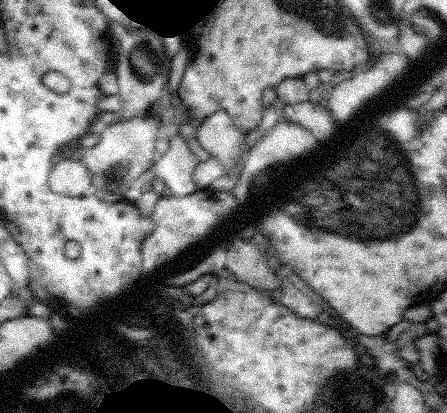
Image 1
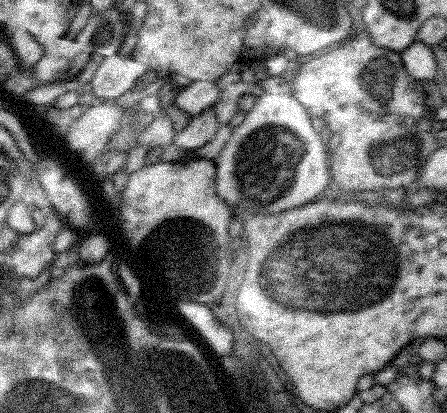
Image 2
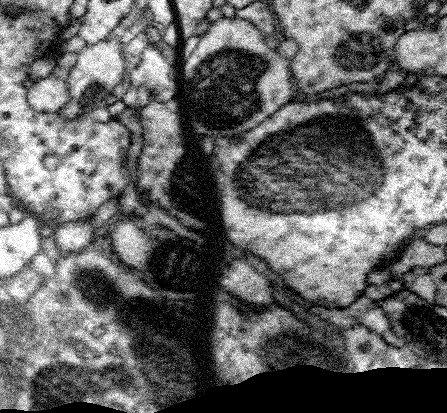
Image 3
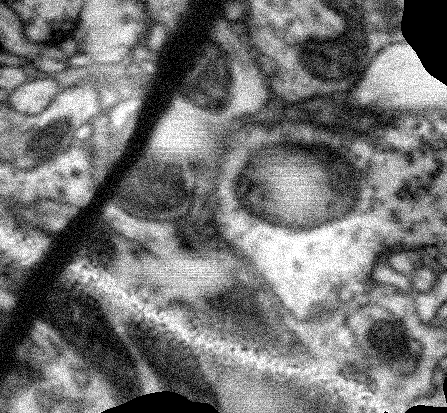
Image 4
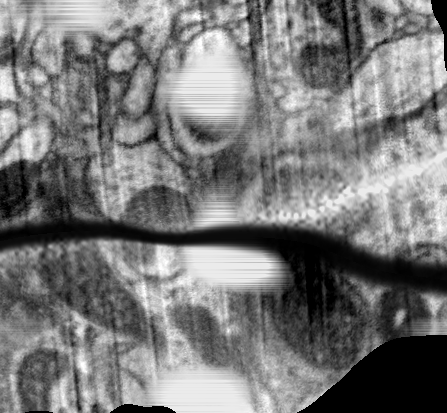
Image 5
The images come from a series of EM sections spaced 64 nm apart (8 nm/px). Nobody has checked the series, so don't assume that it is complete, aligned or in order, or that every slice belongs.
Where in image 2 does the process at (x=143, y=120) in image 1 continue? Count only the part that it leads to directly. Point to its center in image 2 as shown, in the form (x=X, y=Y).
(x=86, y=141)

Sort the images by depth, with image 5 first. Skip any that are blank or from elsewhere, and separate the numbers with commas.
5, 4, 2, 3, 1

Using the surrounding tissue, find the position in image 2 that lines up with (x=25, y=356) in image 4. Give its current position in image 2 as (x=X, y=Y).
(x=58, y=381)

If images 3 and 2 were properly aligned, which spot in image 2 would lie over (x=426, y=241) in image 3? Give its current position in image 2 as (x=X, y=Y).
(x=424, y=355)

